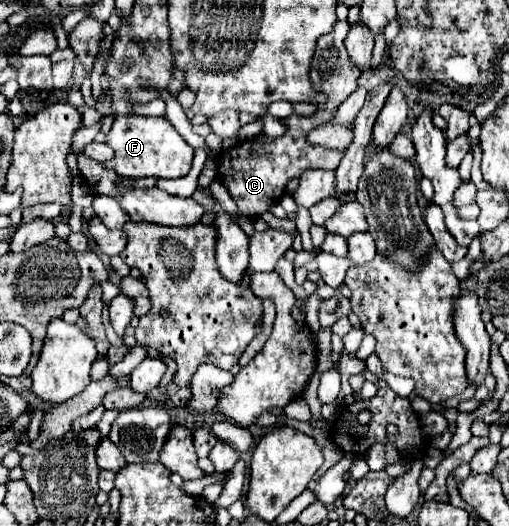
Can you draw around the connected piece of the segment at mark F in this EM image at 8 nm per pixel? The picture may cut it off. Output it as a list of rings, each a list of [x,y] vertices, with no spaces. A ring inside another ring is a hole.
[[[118,115],[112,129],[106,135],[106,143],[114,149],[114,159],[106,161],[104,167],[124,177],[182,177],[190,171],[194,149],[184,137],[172,127],[166,117],[142,117],[142,115]]]

